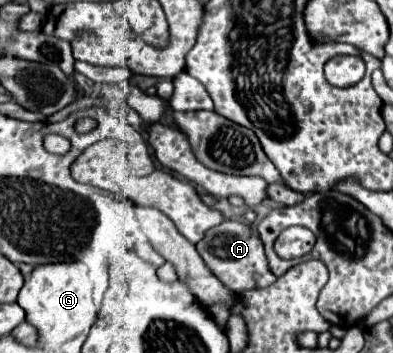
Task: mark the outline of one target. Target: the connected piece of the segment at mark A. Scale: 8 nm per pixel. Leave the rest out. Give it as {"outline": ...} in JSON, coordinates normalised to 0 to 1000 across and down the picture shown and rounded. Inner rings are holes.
{"outline":[[[567,626],[562,637],[532,649],[522,671],[501,688],[501,711],[527,745],[527,756],[542,768],[562,802],[588,819],[588,830],[613,830],[623,819],[664,819],[684,813],[705,796],[705,785],[690,773],[679,751],[679,722],[669,705],[669,683],[654,666],[654,654],[634,637],[618,637],[608,626]]]}

